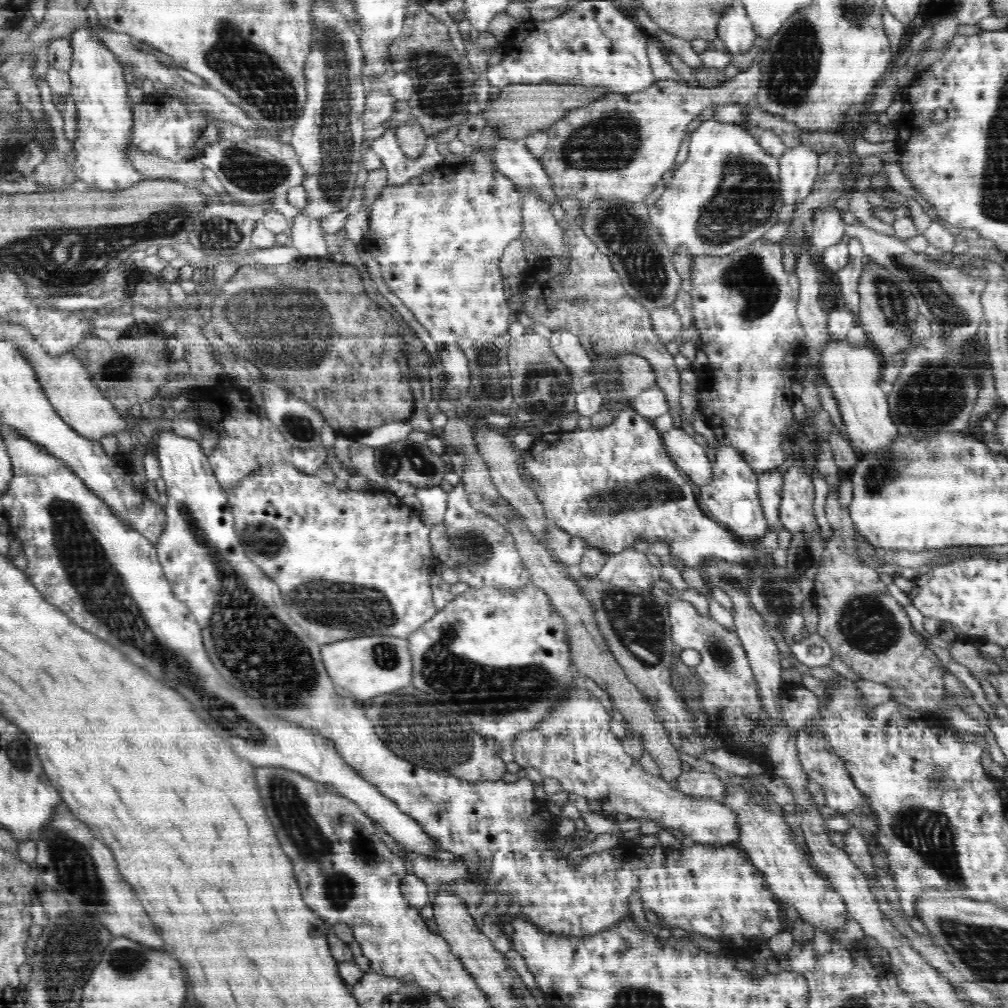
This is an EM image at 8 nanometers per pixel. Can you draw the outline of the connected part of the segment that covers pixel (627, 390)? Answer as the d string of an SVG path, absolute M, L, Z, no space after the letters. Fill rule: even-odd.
M625 353L624 356L618 358L618 361L622 371L622 395L629 401L656 385L656 375L644 357Z

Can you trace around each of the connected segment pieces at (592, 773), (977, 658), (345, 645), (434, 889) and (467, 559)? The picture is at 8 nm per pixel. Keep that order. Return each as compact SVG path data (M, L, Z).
M579 678L576 686L568 690L568 694L560 698L560 702L556 702L556 708L534 730L524 730L516 736L512 744L514 761L522 768L536 768L543 777L556 778L564 791L578 794L585 802L589 802L590 811L596 814L628 814L630 818L640 822L650 819L660 823L663 828L678 828L695 844L737 845L740 827L736 813L730 807L712 799L686 796L677 788L672 788L660 776L655 777L647 773L640 764L634 765L633 759L626 754L618 737L610 731L610 719L606 708L597 697L586 690L582 679Z
M956 640L951 648L950 658L954 662L959 662L962 666L967 666L971 674L978 680L981 684L987 699L991 701L992 707L996 708L998 702L998 694L994 686L988 684L986 676L989 673L995 673L1001 669L990 659L986 659L986 655L982 653L978 647L976 647L975 642L964 642L963 640Z
M366 636L322 646L322 658L328 674L332 676L337 689L348 690L358 700L368 700L378 694L388 694L406 688L412 680L413 662L408 639L392 636Z
M405 848L402 850L411 861L410 872L426 883L428 899L431 904L442 885L447 886L457 880L467 880L471 875L467 872L468 866L462 860L457 860L453 866L446 868L435 858L428 858L426 855L416 852L408 852Z
M461 483L449 493L443 524L450 544L449 558L459 562L454 568L459 581L473 589L502 587L512 593L530 584L529 572L520 557L512 533L500 522L496 522L496 518L490 518L488 514L476 510L476 506L469 502L466 487Z

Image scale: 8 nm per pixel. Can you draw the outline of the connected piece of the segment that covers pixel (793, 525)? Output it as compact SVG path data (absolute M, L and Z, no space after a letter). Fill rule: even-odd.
M790 467L784 474L780 523L793 534L819 532L814 515L815 488L802 467Z

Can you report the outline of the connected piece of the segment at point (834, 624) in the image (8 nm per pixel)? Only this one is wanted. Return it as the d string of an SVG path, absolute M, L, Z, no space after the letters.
M832 488L829 490L829 494L826 500L826 519L828 519L828 523L832 528L832 537L828 541L827 546L823 552L822 566L819 566L818 571L816 572L816 576L814 576L814 588L813 588L813 601L818 609L818 634L824 638L826 642L832 647L834 651L833 656L838 657L844 664L847 664L849 668L851 668L856 674L860 674L861 678L866 680L872 680L872 682L878 682L880 684L884 684L884 686L888 686L893 690L891 698L898 703L902 703L906 705L908 708L912 710L919 711L931 711L939 709L940 705L943 705L946 696L945 684L943 681L943 674L948 671L948 669L944 668L941 664L940 659L926 647L926 638L922 637L920 634L914 630L907 613L905 612L904 607L902 607L892 595L888 592L888 587L880 580L880 574L876 571L875 568L864 565L858 555L858 547L857 547L857 538L855 525L852 521L851 515L849 514L849 510L847 508L843 508L842 504L840 504L839 498L839 488Z

